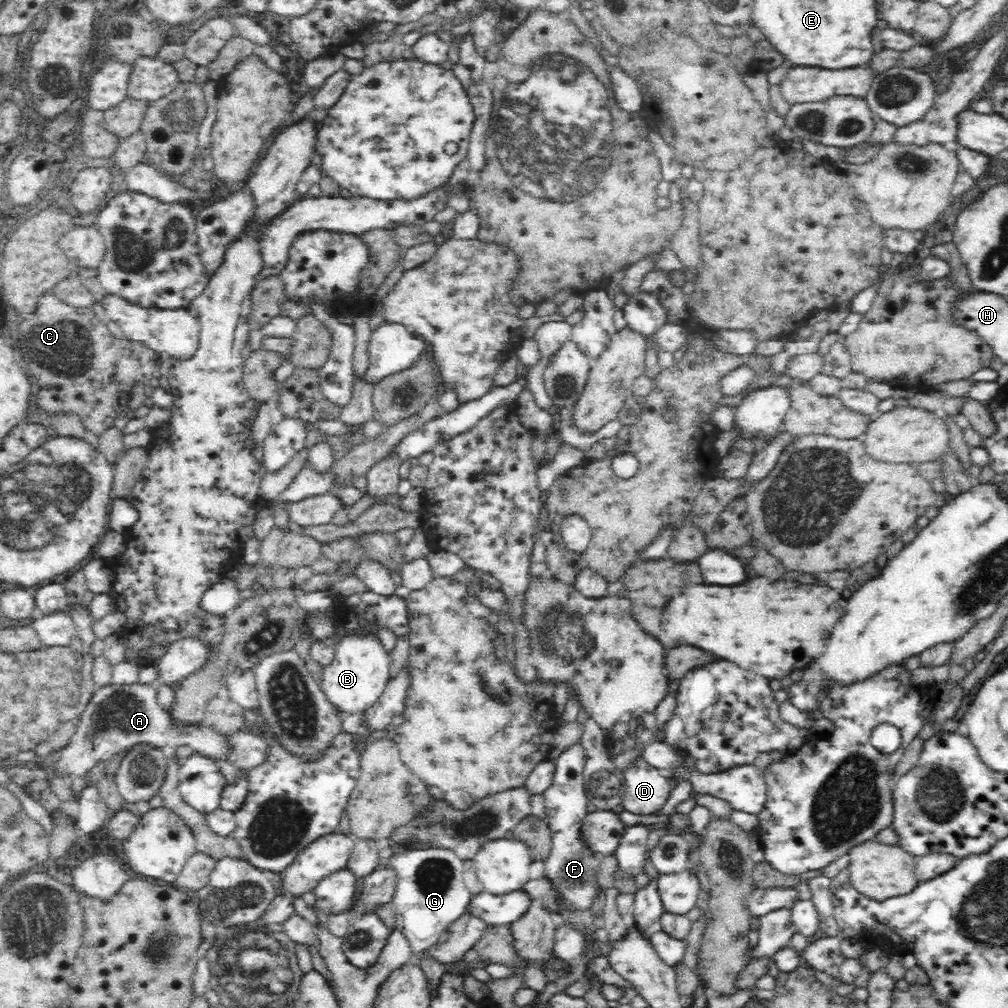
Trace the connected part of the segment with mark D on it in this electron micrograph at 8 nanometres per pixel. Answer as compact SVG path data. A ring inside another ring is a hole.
M641 757L636 758L623 771L624 796L622 808L637 815L649 815L660 811L676 787L670 777L654 766L646 764Z

